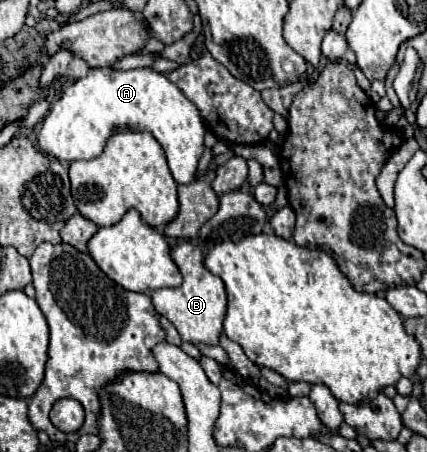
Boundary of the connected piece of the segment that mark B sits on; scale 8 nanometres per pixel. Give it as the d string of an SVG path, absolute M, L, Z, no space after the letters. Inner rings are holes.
M180 243L172 249L172 259L182 271L184 283L176 289L158 289L152 293L154 309L174 323L180 337L188 343L218 345L222 335L222 321L226 315L226 289L220 277L204 267L202 251L192 243Z

